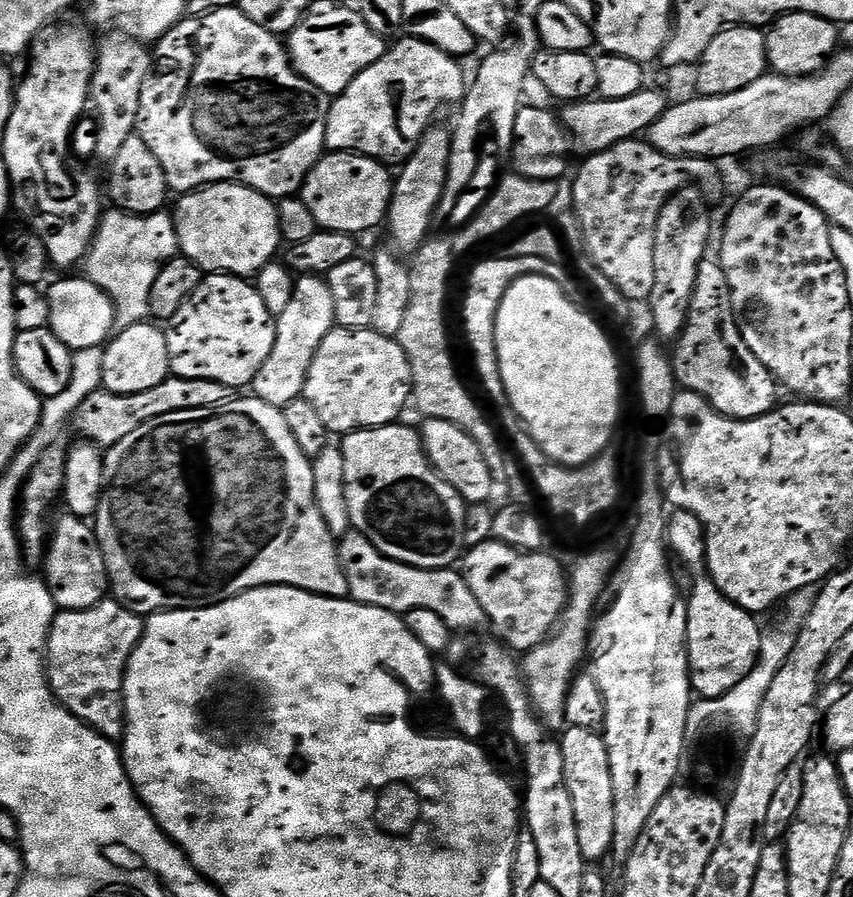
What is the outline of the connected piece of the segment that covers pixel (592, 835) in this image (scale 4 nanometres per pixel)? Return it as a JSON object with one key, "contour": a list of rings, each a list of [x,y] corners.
{"contour":[[[569,727],[564,734],[564,769],[566,783],[574,802],[578,842],[582,846],[585,861],[600,860],[603,856],[605,859],[612,850],[616,818],[616,790],[608,747],[600,732]]]}

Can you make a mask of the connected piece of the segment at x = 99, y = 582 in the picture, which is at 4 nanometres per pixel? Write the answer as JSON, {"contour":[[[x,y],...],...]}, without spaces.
{"contour":[[[71,514],[57,515],[50,536],[48,554],[42,565],[42,579],[54,598],[57,609],[65,612],[86,610],[109,595],[108,571],[96,529],[87,519]]]}

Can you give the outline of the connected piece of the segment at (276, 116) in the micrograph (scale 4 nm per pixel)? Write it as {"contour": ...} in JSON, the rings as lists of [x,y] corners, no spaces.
{"contour":[[[239,7],[223,8],[213,12],[205,12],[202,16],[189,15],[174,25],[168,33],[154,44],[152,73],[142,86],[142,99],[138,102],[138,122],[135,135],[150,146],[154,158],[162,165],[162,174],[166,174],[166,182],[173,193],[197,192],[199,188],[207,188],[209,184],[245,184],[256,192],[269,198],[283,198],[297,195],[303,189],[304,180],[310,170],[325,155],[326,118],[330,98],[318,86],[314,86],[302,74],[298,74],[292,66],[292,57],[288,55],[285,41],[270,30],[262,30],[255,22],[250,22]]]}

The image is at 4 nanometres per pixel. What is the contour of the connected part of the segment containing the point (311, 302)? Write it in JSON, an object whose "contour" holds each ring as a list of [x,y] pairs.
{"contour":[[[301,276],[297,279],[294,298],[290,298],[286,310],[275,317],[276,337],[270,358],[262,362],[262,370],[252,379],[251,395],[257,396],[275,408],[284,409],[290,402],[301,399],[310,374],[310,366],[318,354],[318,346],[337,327],[334,314],[334,294],[330,294],[327,279],[322,276]]]}

